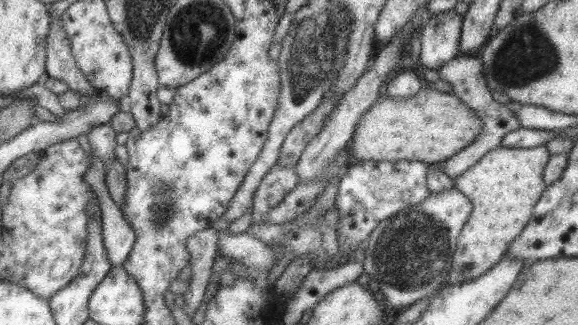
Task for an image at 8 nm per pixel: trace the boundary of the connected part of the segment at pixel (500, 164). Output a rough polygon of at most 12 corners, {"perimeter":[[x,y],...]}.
{"perimeter":[[543,145],[498,146],[453,180],[472,209],[443,283],[502,259],[545,190]]}

